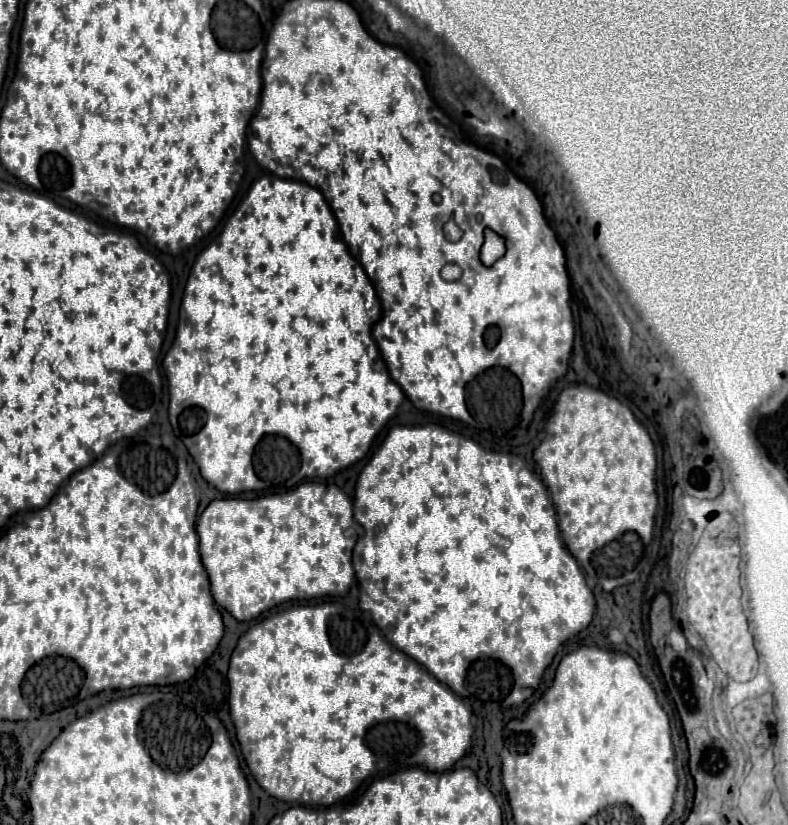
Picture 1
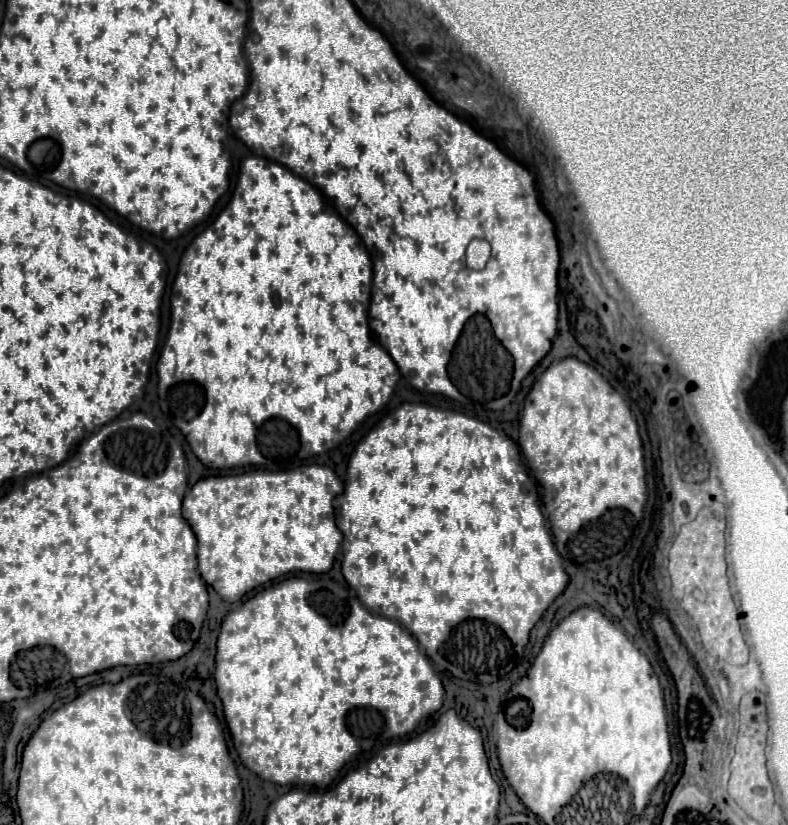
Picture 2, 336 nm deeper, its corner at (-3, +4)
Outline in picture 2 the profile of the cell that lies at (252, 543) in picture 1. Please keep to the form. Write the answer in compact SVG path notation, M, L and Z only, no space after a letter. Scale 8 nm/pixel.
M305 464L305 466L297 466L297 468L293 468L293 470L287 470L287 472L269 472L269 470L251 470L251 472L245 472L245 474L239 474L239 476L211 476L211 478L203 478L203 480L199 480L191 490L189 490L189 494L185 496L185 500L183 500L183 516L185 516L185 520L189 522L189 526L193 528L193 532L195 532L195 528L197 528L197 542L199 542L199 546L197 546L197 560L199 560L199 572L201 572L201 578L225 600L225 602L237 602L237 600L241 600L247 592L251 592L251 590L255 590L255 588L259 588L259 586L263 586L265 582L271 582L271 580L275 580L275 578L279 578L279 576L285 576L285 574L289 574L289 572L313 572L313 574L325 574L325 572L329 572L331 570L331 566L333 566L333 562L335 562L335 556L337 556L337 552L339 552L339 546L341 546L341 540L343 540L343 536L341 536L341 530L337 528L337 524L335 524L335 514L333 514L333 498L337 496L337 494L341 494L341 488L343 488L343 482L337 478L337 474L331 470L331 468L325 468L325 466L317 466L317 464Z

